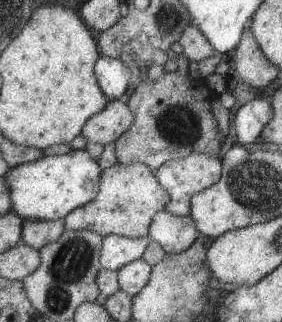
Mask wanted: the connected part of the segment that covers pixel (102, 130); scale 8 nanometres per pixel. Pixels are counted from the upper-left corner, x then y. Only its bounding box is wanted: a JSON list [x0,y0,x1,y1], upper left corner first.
[79,99,133,146]

